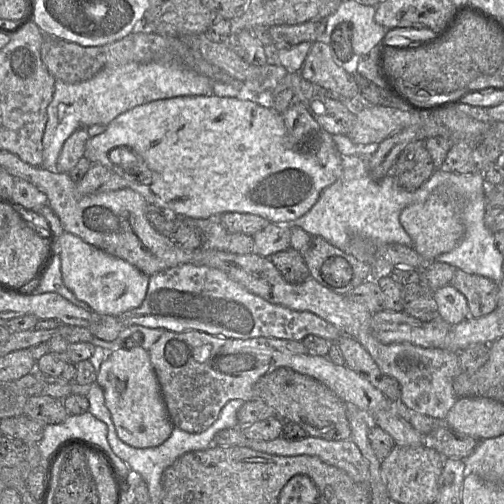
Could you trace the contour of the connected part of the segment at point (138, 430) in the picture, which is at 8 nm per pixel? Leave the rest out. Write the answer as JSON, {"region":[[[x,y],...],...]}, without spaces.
{"region":[[[137,347],[111,352],[97,372],[96,383],[103,389],[105,405],[124,443],[134,448],[153,448],[170,437],[174,427],[147,350]]]}

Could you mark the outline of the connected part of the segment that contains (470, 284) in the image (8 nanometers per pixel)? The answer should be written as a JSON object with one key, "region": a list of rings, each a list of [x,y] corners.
{"region":[[[456,270],[449,285],[466,297],[471,318],[483,317],[497,308],[499,284],[486,277]]]}

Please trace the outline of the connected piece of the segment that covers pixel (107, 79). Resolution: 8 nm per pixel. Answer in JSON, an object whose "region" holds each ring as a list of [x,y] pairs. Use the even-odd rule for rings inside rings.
{"region":[[[130,62],[118,68],[104,68],[89,80],[68,84],[55,80],[43,134],[42,166],[55,171],[65,141],[79,127],[108,125],[119,115],[150,102],[182,96],[213,96],[214,81],[180,63]]]}

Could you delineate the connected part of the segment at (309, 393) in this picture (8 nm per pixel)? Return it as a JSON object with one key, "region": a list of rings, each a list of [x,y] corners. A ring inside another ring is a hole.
{"region":[[[278,368],[262,376],[253,387],[253,399],[270,406],[282,421],[300,425],[308,436],[330,441],[351,437],[346,403],[322,383],[290,368]]]}

